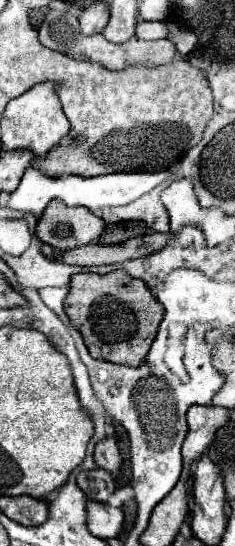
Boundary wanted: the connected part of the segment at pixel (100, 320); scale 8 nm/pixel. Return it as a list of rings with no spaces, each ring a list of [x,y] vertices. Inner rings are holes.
[[[115,270],[103,276],[93,272],[75,274],[63,308],[71,324],[81,332],[93,358],[125,366],[141,366],[145,362],[145,354],[163,320],[163,306],[155,300],[147,284],[131,278],[125,270]]]

